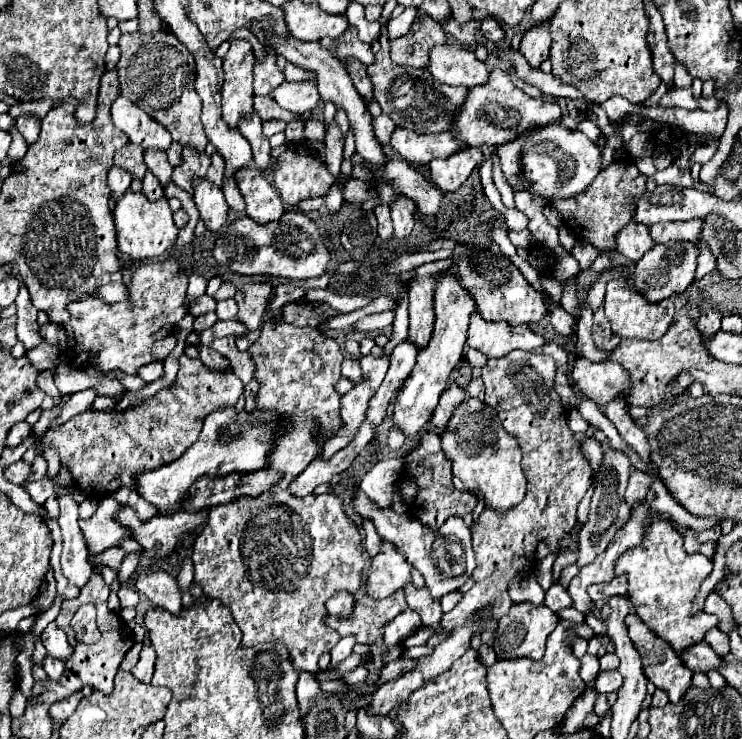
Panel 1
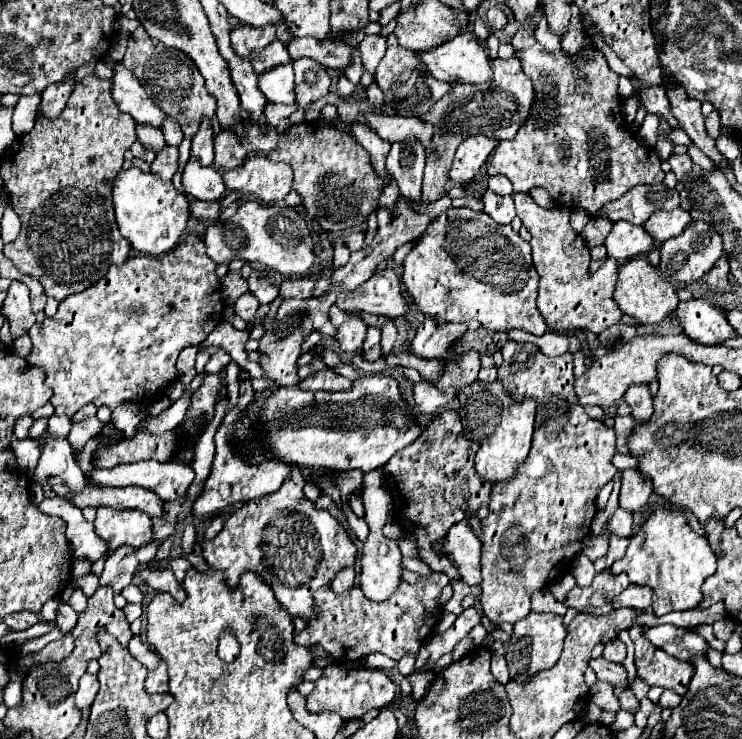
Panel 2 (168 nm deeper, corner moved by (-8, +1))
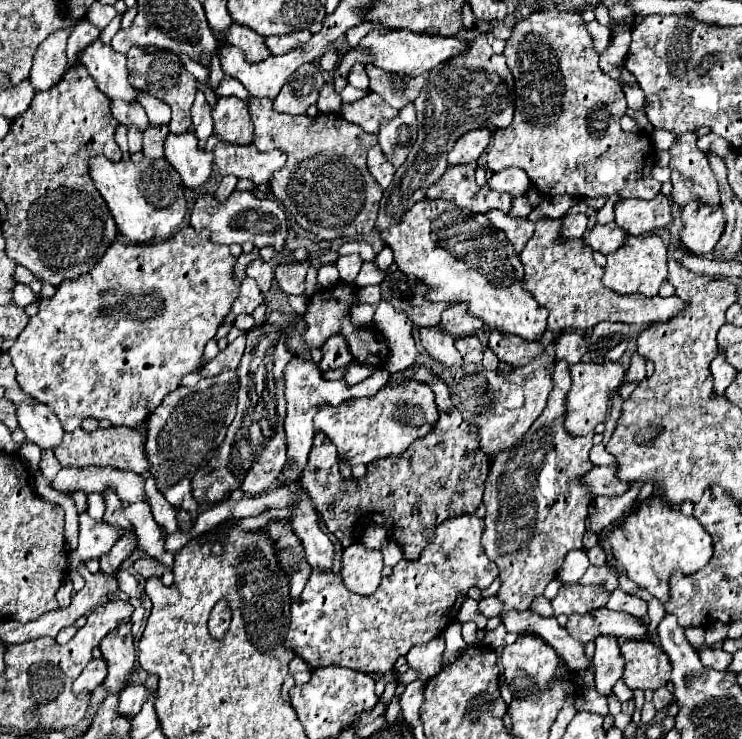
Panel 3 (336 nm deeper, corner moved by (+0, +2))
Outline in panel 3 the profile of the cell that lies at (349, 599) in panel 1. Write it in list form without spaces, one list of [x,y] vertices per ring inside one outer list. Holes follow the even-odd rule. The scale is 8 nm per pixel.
[[[301,492],[301,498],[291,502],[293,504],[293,528],[301,536],[305,552],[307,552],[307,562],[311,564],[313,570],[331,570],[333,558],[335,558],[335,546],[327,534],[321,532],[317,512],[311,506],[311,500],[307,492]]]

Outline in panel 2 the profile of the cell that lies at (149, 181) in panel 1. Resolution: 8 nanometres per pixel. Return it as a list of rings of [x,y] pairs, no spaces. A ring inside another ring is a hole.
[[[173,145],[163,147],[163,151],[159,151],[159,155],[155,157],[155,161],[151,163],[151,173],[159,175],[161,179],[171,179],[179,169],[179,149]]]

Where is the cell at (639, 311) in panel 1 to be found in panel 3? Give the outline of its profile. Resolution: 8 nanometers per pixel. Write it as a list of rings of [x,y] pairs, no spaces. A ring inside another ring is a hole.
[[[627,236],[627,246],[607,256],[603,286],[617,294],[643,294],[657,296],[659,286],[667,280],[667,246],[659,236]]]

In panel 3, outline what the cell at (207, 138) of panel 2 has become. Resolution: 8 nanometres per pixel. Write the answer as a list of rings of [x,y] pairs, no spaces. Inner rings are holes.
[[[199,92],[195,96],[195,102],[191,106],[191,120],[195,126],[195,136],[199,138],[199,148],[205,148],[205,142],[213,134],[213,120],[211,120],[211,108],[209,108],[203,92]]]

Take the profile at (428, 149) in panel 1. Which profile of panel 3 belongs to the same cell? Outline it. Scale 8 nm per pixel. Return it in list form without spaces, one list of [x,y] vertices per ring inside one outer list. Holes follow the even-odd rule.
[[[371,92],[369,96],[353,102],[353,104],[347,104],[341,108],[341,114],[343,118],[347,118],[349,122],[355,122],[359,124],[365,132],[369,134],[377,134],[379,132],[379,126],[385,120],[391,120],[397,116],[397,110],[387,106],[387,102],[383,102],[375,92]]]

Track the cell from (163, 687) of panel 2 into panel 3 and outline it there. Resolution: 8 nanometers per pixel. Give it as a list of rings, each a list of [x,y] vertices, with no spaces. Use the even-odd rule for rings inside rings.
[[[131,684],[131,686],[127,686],[123,690],[121,698],[119,698],[119,712],[135,716],[141,710],[141,706],[147,702],[149,694],[151,692],[143,684]]]

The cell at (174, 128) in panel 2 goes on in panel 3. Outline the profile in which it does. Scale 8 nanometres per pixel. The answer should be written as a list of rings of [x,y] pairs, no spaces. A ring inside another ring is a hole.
[[[139,92],[139,98],[137,98],[137,100],[139,100],[141,106],[145,108],[151,124],[155,124],[155,126],[169,124],[169,120],[171,120],[171,108],[169,108],[165,102],[157,100],[155,96],[151,96],[151,94],[147,94],[147,92]]]

